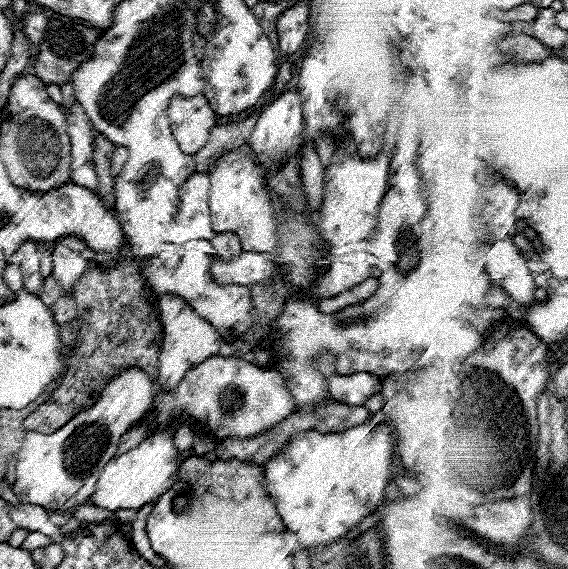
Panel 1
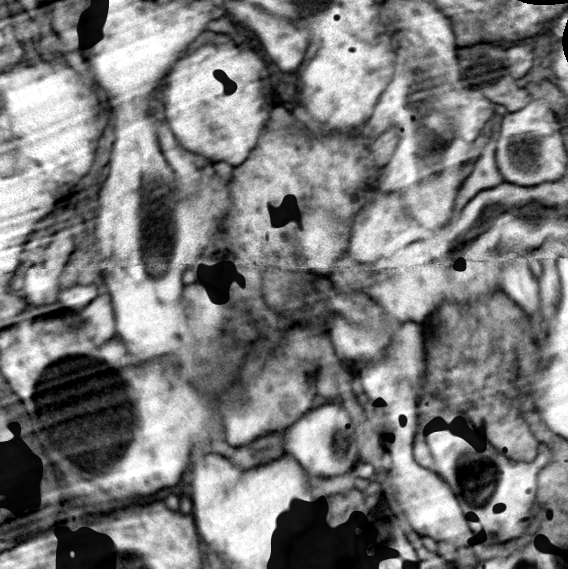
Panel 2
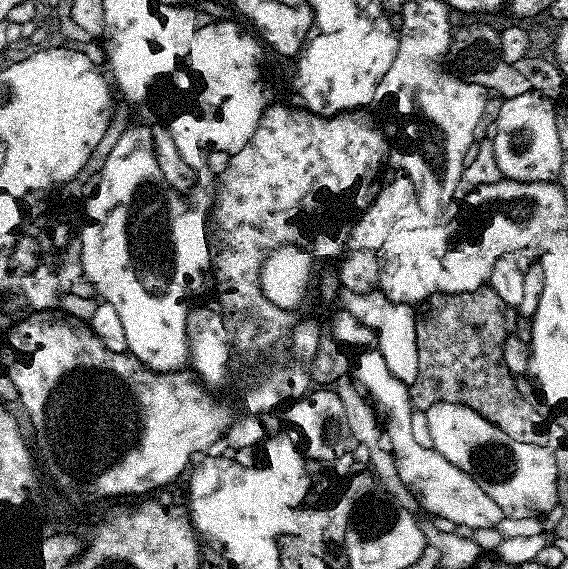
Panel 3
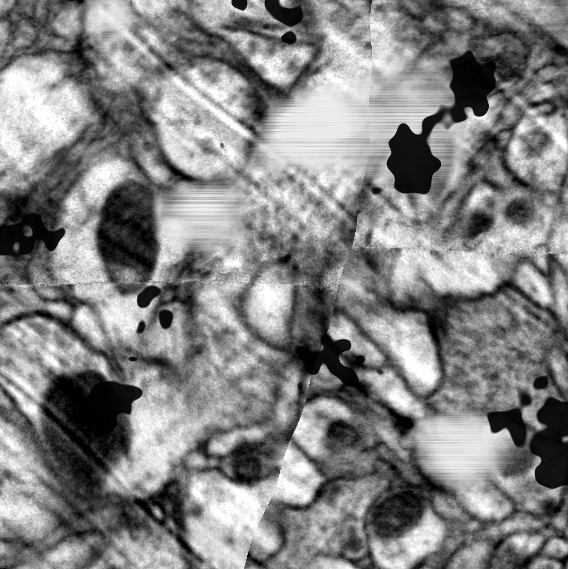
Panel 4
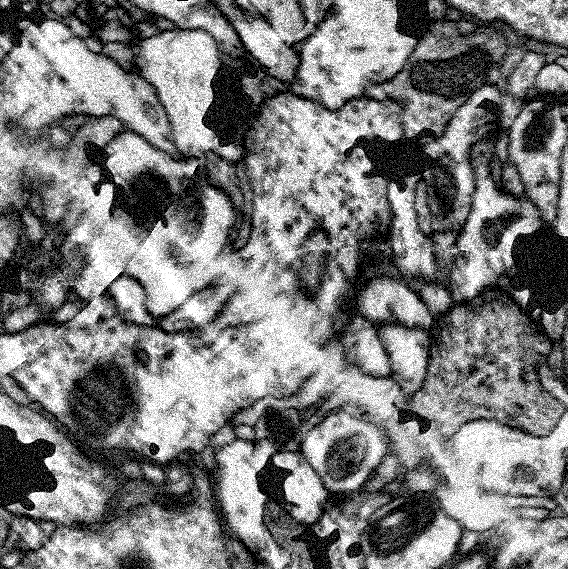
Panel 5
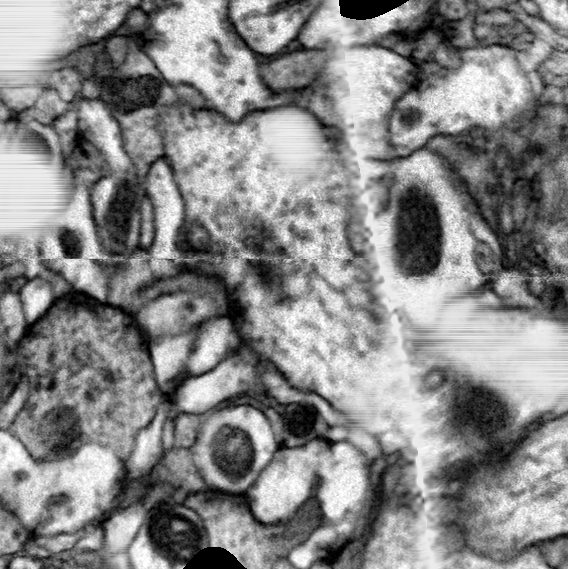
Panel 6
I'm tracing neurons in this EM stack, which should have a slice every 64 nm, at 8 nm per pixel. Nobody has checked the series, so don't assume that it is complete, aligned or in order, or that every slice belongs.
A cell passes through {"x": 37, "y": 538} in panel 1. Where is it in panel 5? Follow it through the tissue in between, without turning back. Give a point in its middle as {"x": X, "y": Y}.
{"x": 561, "y": 527}

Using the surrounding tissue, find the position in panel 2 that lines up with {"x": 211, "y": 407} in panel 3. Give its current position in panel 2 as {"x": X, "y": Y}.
{"x": 204, "y": 392}

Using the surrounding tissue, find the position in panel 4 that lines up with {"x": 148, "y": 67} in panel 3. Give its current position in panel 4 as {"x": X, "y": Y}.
{"x": 126, "y": 77}

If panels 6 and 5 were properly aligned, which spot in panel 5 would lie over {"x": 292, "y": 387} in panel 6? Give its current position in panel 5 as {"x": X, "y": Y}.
{"x": 294, "y": 393}

